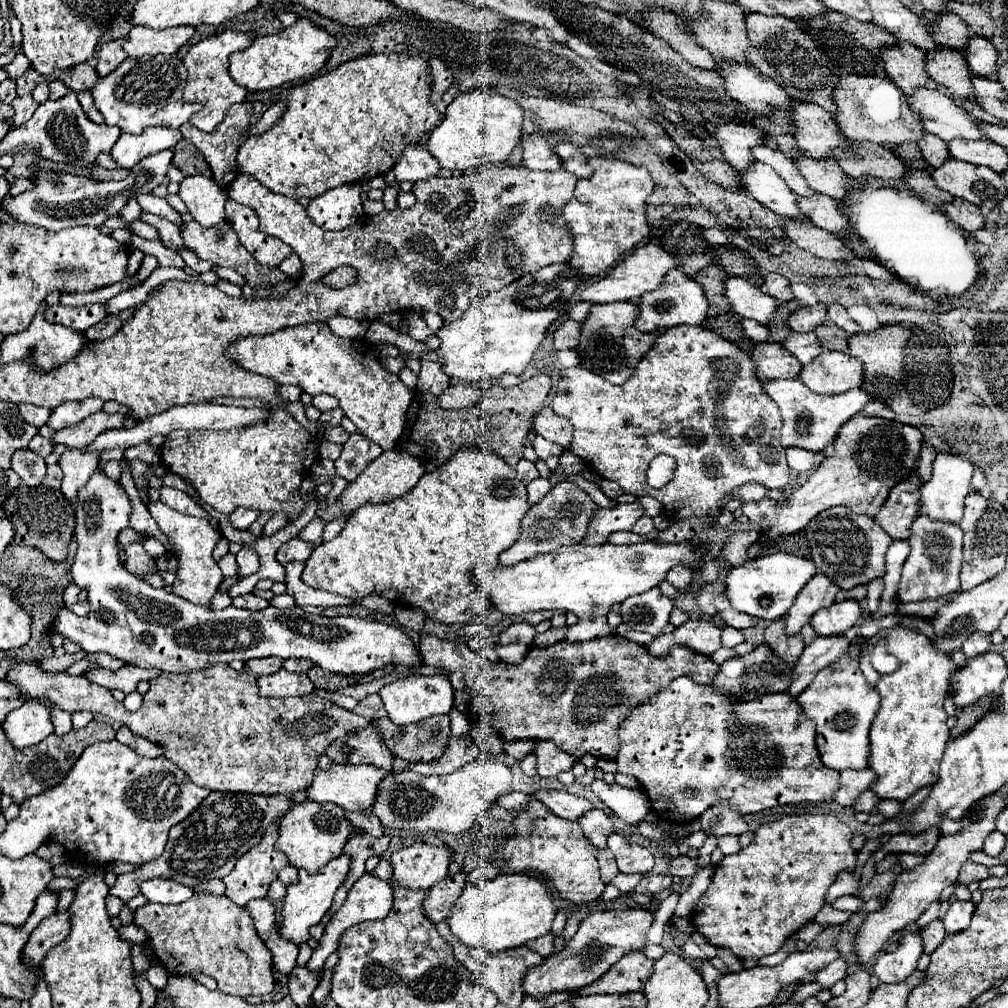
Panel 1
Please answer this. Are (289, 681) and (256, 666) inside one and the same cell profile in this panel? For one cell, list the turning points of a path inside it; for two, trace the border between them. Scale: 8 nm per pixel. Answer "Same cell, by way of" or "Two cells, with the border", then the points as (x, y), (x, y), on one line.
Two cells, with the border (256, 677), (274, 674), (275, 672), (277, 672), (277, 670), (280, 670), (283, 667)

